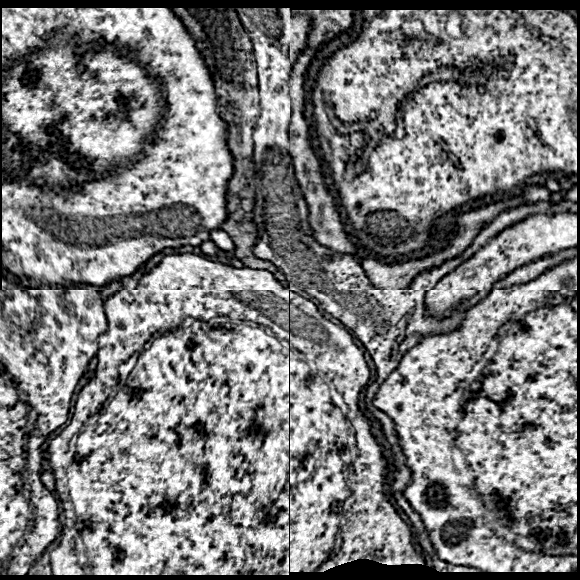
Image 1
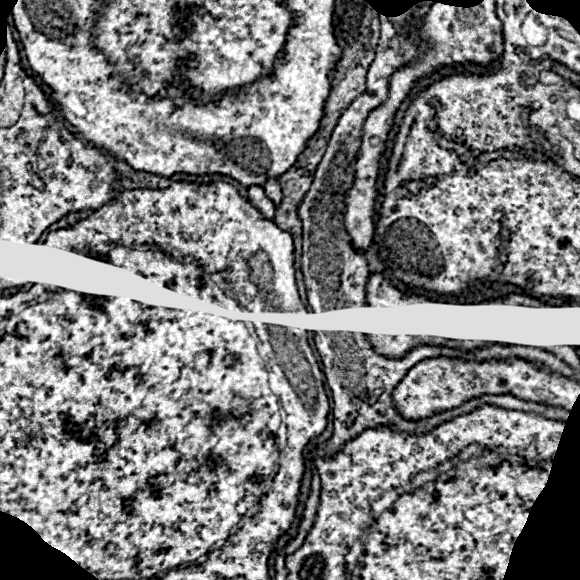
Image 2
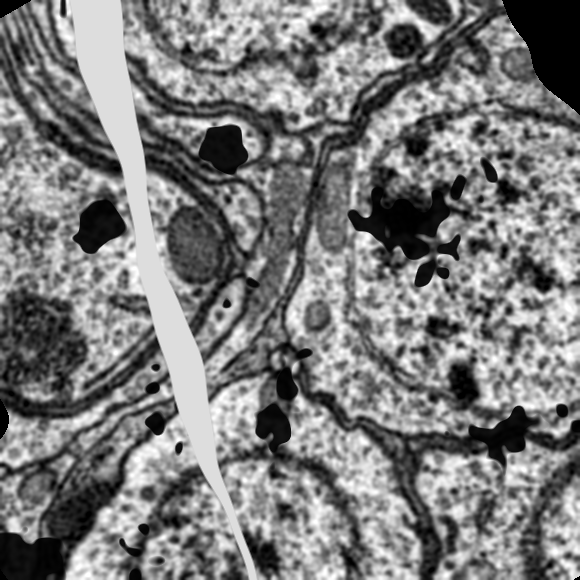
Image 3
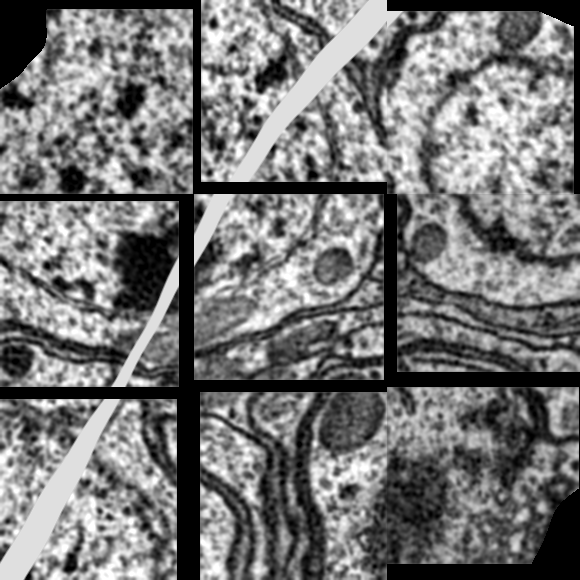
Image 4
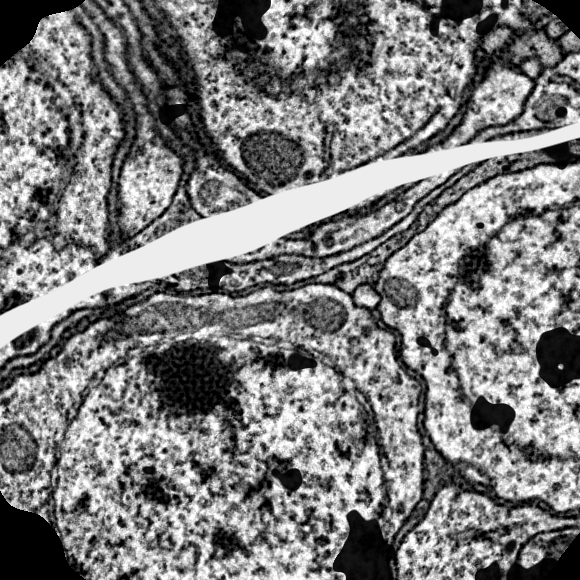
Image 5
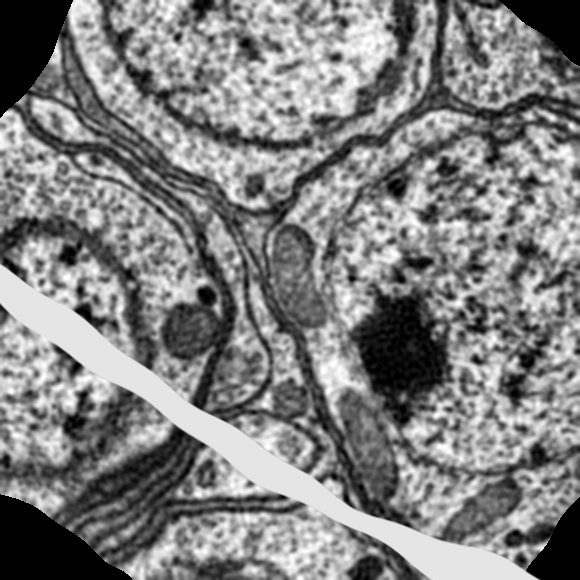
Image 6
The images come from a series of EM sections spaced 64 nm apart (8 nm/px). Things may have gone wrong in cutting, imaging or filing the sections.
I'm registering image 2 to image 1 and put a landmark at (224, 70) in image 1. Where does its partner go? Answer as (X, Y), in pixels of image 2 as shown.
(341, 44)

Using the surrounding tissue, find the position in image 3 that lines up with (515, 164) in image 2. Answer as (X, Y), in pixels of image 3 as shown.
(35, 281)

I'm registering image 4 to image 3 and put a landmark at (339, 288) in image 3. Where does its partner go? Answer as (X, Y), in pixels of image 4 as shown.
(288, 264)

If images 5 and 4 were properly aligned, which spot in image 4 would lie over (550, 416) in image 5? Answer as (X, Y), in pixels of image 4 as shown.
(484, 107)

